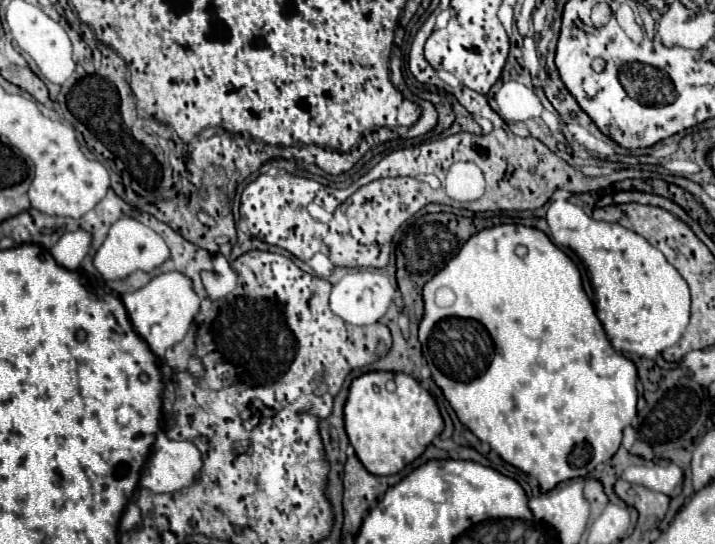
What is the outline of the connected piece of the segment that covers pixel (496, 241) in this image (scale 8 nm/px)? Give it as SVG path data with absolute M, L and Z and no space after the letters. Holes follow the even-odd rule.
M501 224L487 230L481 230L479 234L471 236L461 252L439 272L435 274L423 288L423 300L425 300L425 318L419 326L419 342L423 346L425 362L433 374L433 380L443 390L445 398L449 400L451 408L457 412L459 420L483 442L491 446L505 462L521 468L533 478L539 478L541 490L551 490L559 482L569 478L581 478L595 470L597 464L607 462L619 448L623 428L631 424L631 420L637 416L637 368L631 360L621 356L613 350L611 342L605 336L605 330L595 314L595 306L587 298L581 282L579 268L575 262L561 252L541 230L517 226L517 224ZM525 246L527 254L517 256L515 248Z

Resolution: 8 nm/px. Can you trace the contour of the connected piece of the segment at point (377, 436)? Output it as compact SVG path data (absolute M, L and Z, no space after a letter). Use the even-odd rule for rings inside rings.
M369 372L351 384L345 404L345 430L363 466L371 474L389 476L397 474L425 452L433 438L443 432L443 418L429 392L409 374ZM389 380L397 384L393 392L387 390Z

